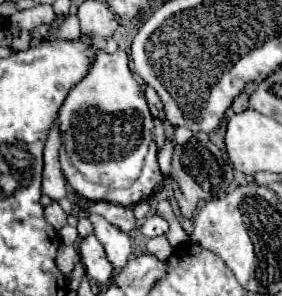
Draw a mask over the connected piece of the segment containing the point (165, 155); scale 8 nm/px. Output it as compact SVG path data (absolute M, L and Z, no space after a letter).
M166 139L162 149L158 151L158 163L160 163L160 171L162 175L166 177L170 173L170 159L172 159L172 149L174 149L174 143L172 139Z

